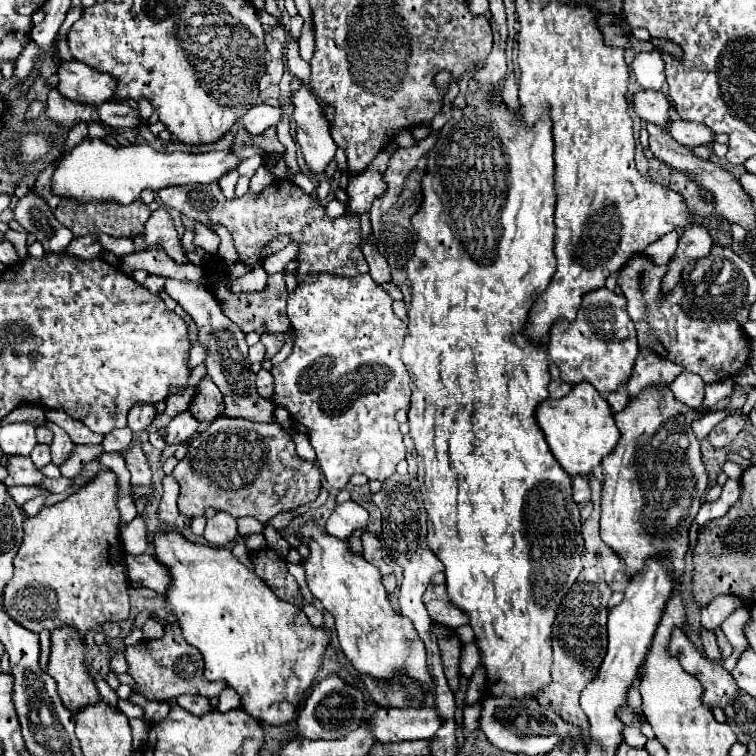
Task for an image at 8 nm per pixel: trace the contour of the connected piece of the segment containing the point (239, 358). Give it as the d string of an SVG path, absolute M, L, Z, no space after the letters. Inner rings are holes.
M166 279L164 291L192 317L192 321L198 327L198 343L206 347L206 369L212 381L218 385L220 393L224 395L224 417L240 417L256 423L270 423L274 413L274 403L270 399L264 399L256 391L256 375L250 371L248 361L248 343L244 333L238 325L234 325L220 309L216 299L206 291L206 287L200 281L178 281L178 279Z

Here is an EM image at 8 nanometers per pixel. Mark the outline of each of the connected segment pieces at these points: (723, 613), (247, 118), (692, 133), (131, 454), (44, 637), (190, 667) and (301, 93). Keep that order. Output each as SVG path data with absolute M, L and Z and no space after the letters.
M720 595L713 599L706 607L702 607L702 625L706 629L716 629L720 623L737 608L750 611L753 605L746 605L742 599L733 595Z
M254 105L242 119L244 119L244 127L248 133L260 135L264 133L264 129L276 127L280 123L280 117L282 117L282 111L278 107Z
M670 119L666 129L674 141L678 141L680 145L686 145L690 149L696 145L712 143L712 137L714 137L714 133L708 127L698 125L698 123L690 123L684 119Z
M134 447L124 455L126 467L132 473L132 485L152 485L152 471L148 467L148 461L140 447Z
M42 631L40 633L40 665L42 665L42 669L46 669L46 665L48 665L48 655L50 655L50 633Z
M170 623L166 625L166 633L162 639L156 641L140 641L134 647L126 647L126 661L128 661L128 675L136 681L136 693L144 695L148 701L170 701L178 695L192 693L204 697L218 697L220 691L226 687L224 681L208 681L204 679L204 661L196 647L188 645L180 633L180 625Z
M300 83L300 89L292 97L294 101L294 119L296 119L296 141L302 149L302 155L310 167L310 173L320 175L334 159L336 143L330 137L328 121L322 117L320 105L316 103L314 95Z

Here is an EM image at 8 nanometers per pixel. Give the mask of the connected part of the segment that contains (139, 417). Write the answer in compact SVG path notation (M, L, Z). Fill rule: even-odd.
M144 403L134 405L134 407L130 409L130 413L128 413L128 427L130 427L132 431L136 431L136 433L138 433L138 431L144 431L144 429L152 423L154 415L156 415L154 405L144 405Z

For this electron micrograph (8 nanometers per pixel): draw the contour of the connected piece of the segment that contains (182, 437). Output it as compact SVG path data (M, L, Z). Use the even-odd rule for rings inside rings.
M182 411L182 413L178 413L178 415L168 423L168 427L166 427L168 435L166 435L164 441L170 443L170 445L182 443L182 441L190 441L190 439L194 437L196 429L198 429L196 417L192 417L190 411Z

